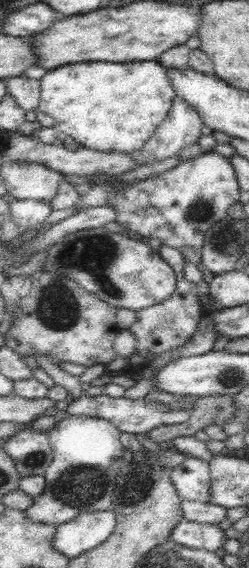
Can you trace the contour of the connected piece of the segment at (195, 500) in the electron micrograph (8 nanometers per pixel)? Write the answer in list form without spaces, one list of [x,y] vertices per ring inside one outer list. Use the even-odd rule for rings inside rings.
[[[186,456],[180,465],[171,470],[169,478],[183,501],[195,505],[212,503],[210,500],[212,497],[210,494],[210,469],[207,461],[198,457]]]

